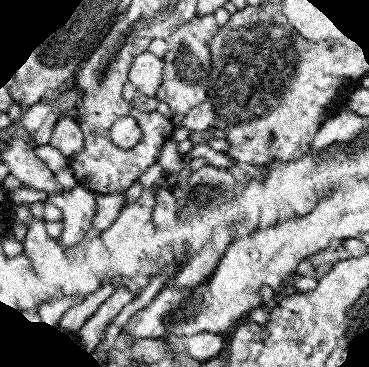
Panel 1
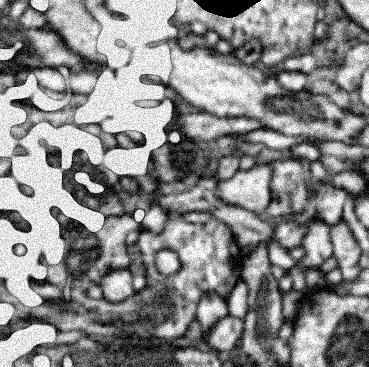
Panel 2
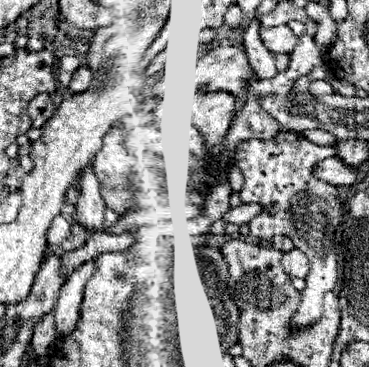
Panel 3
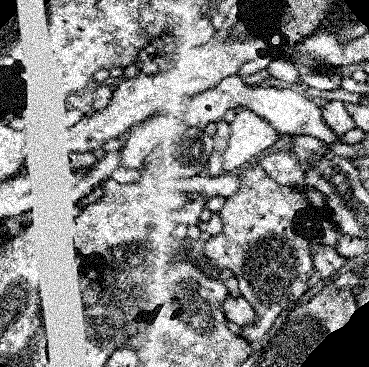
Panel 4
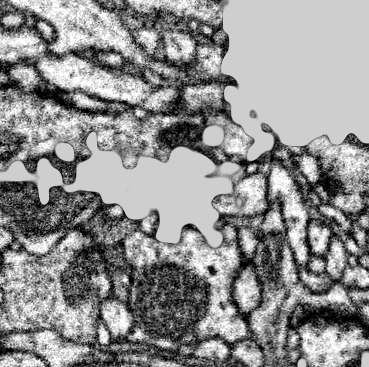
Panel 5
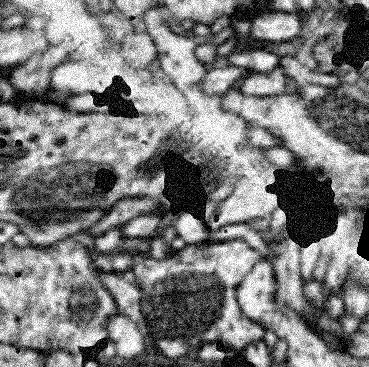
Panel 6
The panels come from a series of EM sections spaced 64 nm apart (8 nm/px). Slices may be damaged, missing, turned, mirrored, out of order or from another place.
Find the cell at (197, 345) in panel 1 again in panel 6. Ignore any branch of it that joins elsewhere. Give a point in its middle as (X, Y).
(264, 83)

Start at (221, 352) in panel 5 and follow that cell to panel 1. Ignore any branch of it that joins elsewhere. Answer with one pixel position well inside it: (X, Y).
(67, 138)

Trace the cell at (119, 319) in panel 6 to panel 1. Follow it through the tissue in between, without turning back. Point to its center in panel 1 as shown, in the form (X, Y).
(146, 74)

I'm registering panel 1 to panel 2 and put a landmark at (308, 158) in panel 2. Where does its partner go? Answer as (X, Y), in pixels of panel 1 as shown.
(125, 288)

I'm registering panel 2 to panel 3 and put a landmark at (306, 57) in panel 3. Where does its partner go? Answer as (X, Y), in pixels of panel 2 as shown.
(312, 276)

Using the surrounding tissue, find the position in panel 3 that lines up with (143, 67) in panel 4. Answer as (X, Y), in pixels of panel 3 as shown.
(40, 123)

